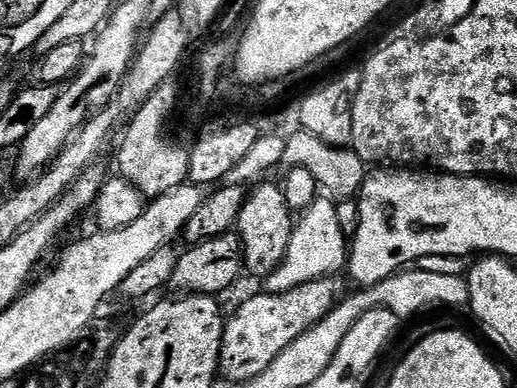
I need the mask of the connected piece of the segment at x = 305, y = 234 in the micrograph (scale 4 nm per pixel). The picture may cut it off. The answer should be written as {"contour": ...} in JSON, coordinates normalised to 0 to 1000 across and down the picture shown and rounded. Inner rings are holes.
{"contour":[[[619,505],[598,541],[586,544],[571,564],[553,660],[530,704],[518,709],[515,747],[522,758],[544,758],[561,742],[576,742],[576,732],[600,732],[600,722],[648,709],[663,698],[667,686],[669,616],[662,588],[654,588],[650,521]]]}

